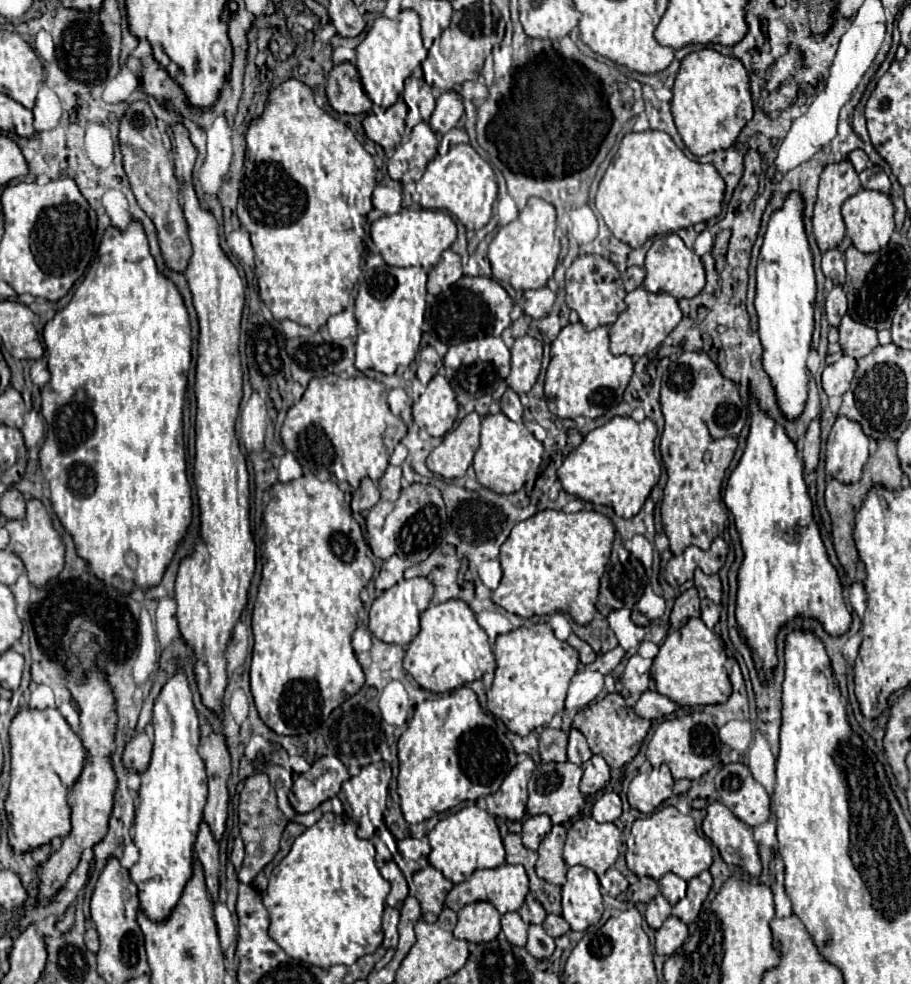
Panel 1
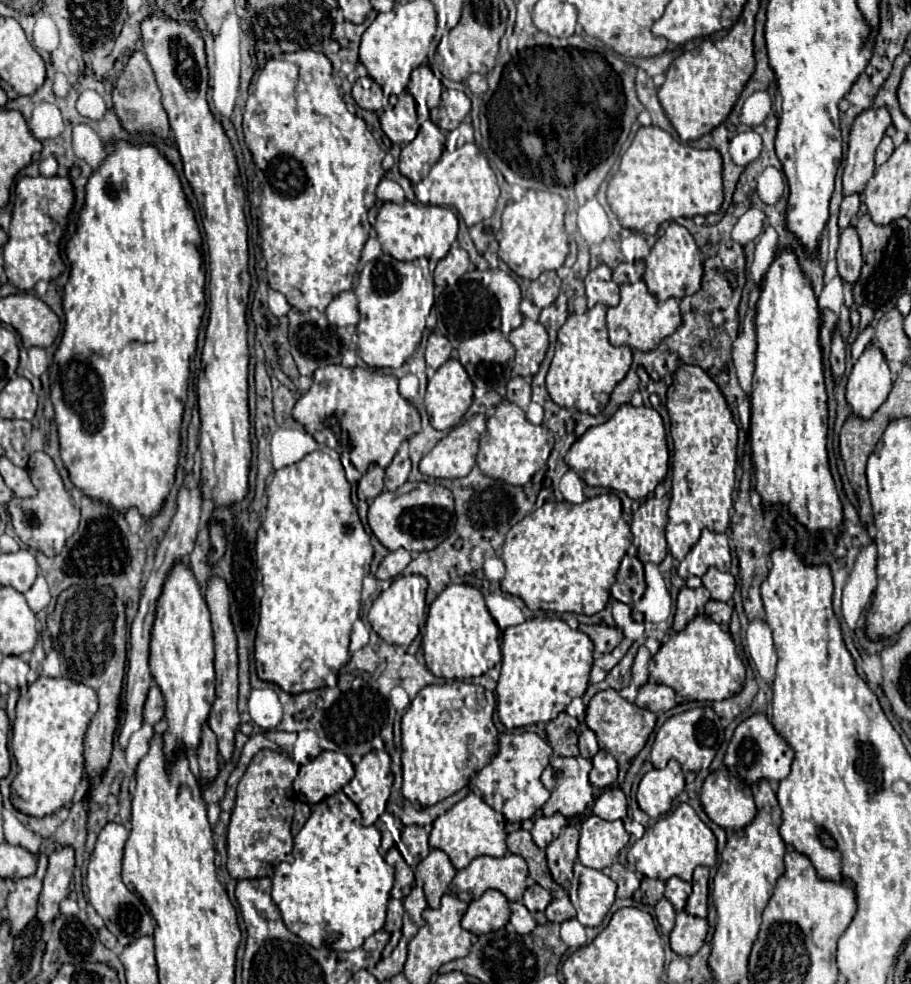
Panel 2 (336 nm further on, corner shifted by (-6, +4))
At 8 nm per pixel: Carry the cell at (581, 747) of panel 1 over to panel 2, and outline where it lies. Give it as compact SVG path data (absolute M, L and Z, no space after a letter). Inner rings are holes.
M582 728L580 732L580 740L578 740L578 748L580 748L580 756L582 758L594 758L594 754L598 752L598 742L596 742L596 734L590 728Z

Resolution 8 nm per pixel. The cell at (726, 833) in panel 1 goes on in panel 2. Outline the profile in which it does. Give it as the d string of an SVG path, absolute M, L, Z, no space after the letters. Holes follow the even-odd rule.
M714 772L704 780L700 802L708 818L726 830L746 828L756 818L750 786L722 772Z

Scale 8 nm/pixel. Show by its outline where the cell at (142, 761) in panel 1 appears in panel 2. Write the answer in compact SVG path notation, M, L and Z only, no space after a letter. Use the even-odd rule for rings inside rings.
M156 684L150 686L146 704L144 704L144 722L150 726L156 726L164 718L164 698Z

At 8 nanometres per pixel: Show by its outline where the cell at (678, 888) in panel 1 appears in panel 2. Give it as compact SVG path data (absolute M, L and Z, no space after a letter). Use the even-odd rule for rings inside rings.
M672 876L672 878L666 880L666 892L664 892L664 896L674 904L676 912L680 912L684 908L690 892L692 892L692 886L688 882L680 880L678 876Z

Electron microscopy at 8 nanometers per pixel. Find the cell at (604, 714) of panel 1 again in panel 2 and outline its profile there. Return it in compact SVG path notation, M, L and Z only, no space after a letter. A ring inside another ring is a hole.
M612 688L598 692L586 708L586 726L598 736L600 750L614 754L618 764L630 762L644 748L648 736L654 730L654 724L656 724L656 714L648 712L646 708L638 708L636 704L624 700Z

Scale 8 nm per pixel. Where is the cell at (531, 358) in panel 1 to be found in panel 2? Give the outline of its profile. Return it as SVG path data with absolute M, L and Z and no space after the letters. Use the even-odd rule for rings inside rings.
M524 318L522 326L512 330L508 336L510 344L516 350L514 360L514 374L522 378L530 378L538 372L546 348L548 348L548 332L540 322Z

